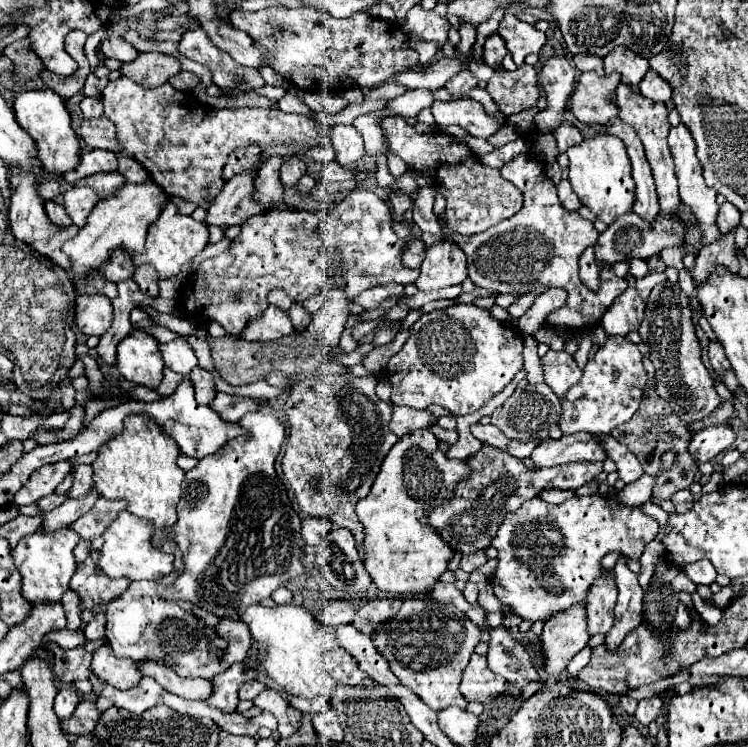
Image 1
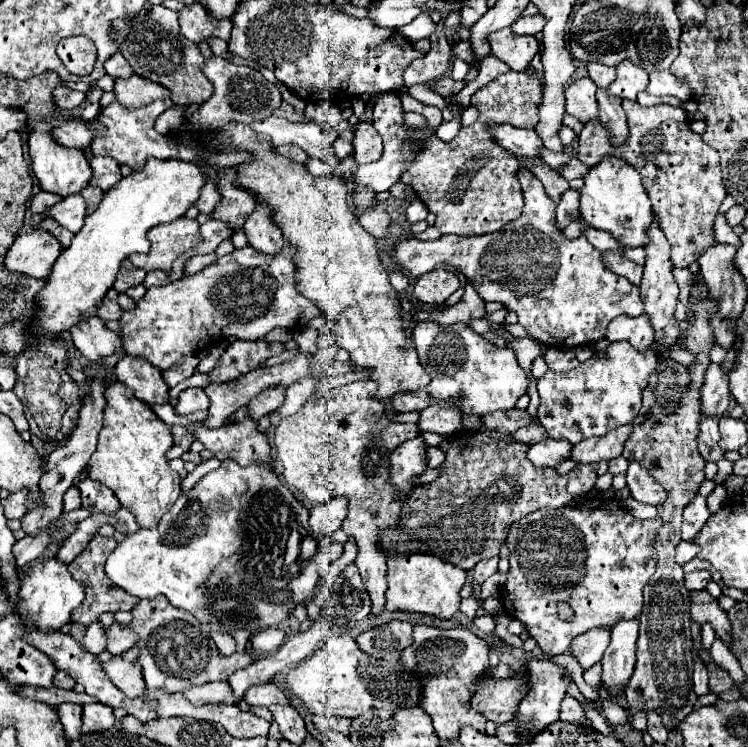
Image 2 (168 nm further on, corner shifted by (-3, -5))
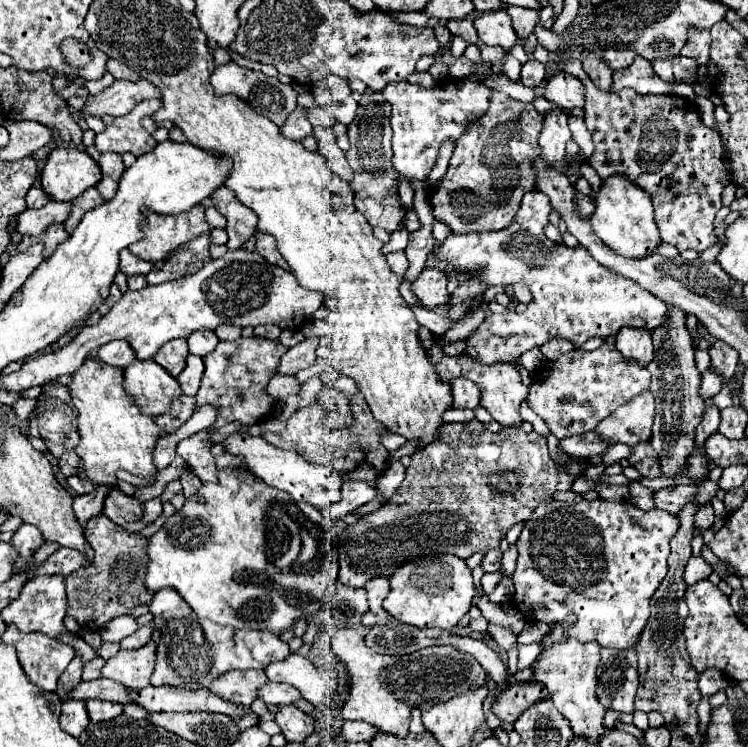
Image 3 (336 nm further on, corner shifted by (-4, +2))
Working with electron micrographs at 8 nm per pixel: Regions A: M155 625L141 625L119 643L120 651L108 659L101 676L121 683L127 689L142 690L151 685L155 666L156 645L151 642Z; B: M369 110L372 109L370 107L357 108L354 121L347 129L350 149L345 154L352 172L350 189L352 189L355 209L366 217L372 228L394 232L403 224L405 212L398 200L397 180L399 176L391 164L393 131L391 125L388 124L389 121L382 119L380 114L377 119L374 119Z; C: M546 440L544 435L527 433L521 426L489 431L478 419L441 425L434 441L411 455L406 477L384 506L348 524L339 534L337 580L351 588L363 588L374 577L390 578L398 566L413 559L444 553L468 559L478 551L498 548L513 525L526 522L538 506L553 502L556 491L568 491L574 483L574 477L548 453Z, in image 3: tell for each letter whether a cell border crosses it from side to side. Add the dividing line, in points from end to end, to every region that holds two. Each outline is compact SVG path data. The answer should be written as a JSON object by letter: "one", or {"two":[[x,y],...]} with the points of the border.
{"A":{"two":[[150,642],[148,641],[142,646],[133,649],[120,648]]},"B":"one","C":"one"}

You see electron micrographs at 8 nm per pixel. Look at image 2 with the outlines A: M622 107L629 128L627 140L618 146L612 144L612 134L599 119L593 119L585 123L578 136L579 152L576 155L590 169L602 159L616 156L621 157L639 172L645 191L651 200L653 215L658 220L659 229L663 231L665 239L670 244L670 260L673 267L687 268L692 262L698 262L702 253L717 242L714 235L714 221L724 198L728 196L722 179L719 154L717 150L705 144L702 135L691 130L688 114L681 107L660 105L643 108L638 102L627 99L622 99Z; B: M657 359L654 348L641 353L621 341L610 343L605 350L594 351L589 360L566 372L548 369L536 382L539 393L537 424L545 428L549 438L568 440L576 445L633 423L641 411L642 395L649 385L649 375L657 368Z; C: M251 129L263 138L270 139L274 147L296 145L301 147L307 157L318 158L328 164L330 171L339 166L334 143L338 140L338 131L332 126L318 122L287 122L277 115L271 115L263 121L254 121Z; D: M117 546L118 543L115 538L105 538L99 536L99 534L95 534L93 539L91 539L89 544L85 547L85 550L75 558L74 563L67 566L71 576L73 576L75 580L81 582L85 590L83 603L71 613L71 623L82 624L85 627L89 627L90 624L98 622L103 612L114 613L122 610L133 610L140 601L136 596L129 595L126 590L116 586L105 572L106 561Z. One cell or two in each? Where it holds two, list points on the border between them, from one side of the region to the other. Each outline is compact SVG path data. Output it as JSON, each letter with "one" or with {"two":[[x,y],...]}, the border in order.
{"A":"one","B":"one","C":"one","D":"one"}

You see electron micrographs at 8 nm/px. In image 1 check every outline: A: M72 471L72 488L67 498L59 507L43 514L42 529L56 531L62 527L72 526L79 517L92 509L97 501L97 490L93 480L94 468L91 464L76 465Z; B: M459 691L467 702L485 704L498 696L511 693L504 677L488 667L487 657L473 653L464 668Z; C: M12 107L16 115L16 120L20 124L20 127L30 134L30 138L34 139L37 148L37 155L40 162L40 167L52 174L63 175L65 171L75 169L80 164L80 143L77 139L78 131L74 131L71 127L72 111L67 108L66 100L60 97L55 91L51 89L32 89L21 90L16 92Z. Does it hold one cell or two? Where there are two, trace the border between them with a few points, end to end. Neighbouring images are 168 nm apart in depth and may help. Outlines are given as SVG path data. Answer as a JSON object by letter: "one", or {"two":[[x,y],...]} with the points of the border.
{"A":{"two":[[93,489],[80,497],[67,496]]},"B":"one","C":"one"}

